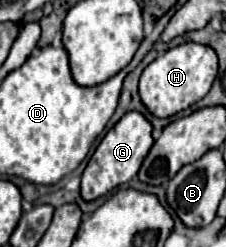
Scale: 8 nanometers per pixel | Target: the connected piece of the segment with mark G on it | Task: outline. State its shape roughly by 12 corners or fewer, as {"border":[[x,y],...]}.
{"border":[[127,112],[81,176],[85,202],[129,182],[153,146],[151,124]]}

